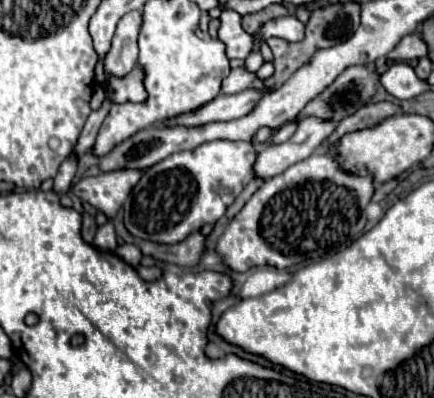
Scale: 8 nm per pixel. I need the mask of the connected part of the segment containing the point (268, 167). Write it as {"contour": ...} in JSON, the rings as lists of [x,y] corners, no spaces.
{"contour":[[[304,117],[298,123],[296,133],[286,143],[270,145],[258,155],[254,163],[256,177],[270,179],[288,169],[290,165],[310,157],[336,127],[338,127],[336,121],[320,121],[320,117]]]}

